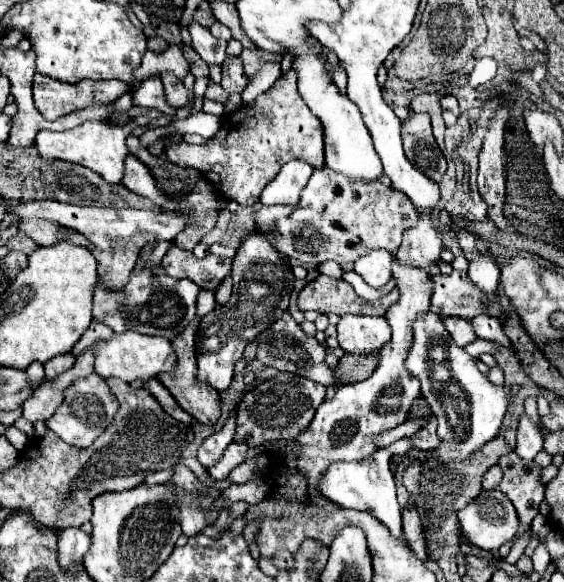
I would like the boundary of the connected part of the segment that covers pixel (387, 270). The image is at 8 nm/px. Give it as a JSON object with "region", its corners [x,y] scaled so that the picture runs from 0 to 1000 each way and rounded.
{"region":[[[658,430],[629,450],[629,467],[661,495],[676,495],[693,481],[693,433]]]}

